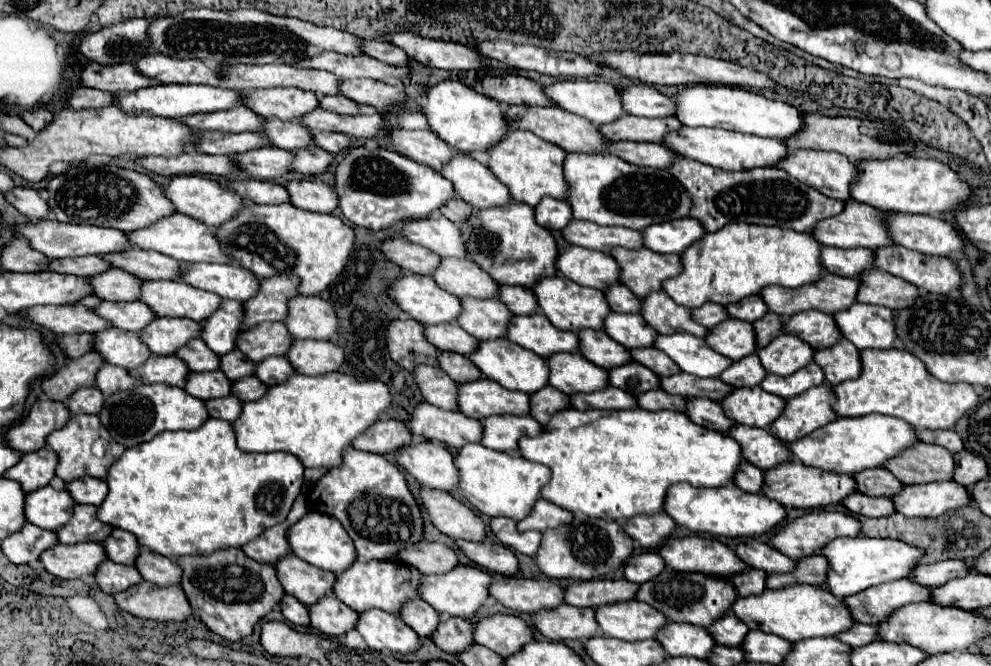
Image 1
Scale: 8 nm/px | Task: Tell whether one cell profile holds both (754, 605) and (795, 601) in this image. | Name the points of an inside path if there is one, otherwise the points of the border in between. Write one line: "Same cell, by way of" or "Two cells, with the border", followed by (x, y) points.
Same cell, by way of (758, 611)

